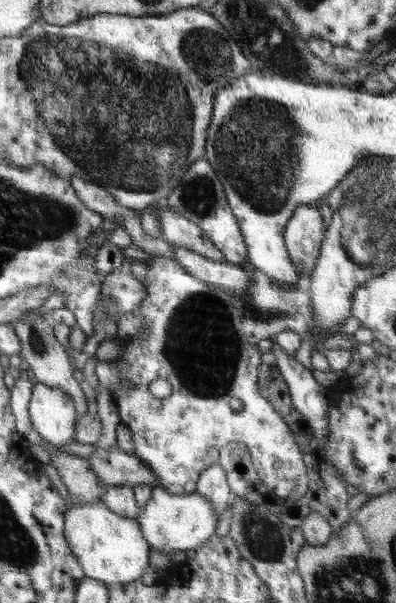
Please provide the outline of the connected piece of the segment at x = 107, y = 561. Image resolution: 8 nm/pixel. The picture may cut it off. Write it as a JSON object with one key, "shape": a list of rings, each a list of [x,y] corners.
{"shape":[[[102,502],[80,504],[66,510],[66,534],[70,534],[70,546],[78,550],[82,566],[86,566],[86,577],[101,580],[109,585],[132,582],[141,578],[150,567],[150,543],[143,538],[137,518],[126,518]]]}

